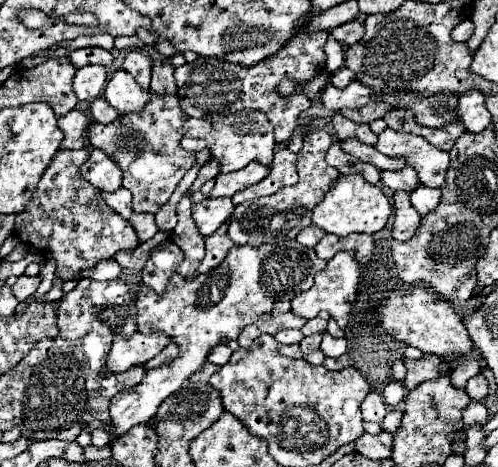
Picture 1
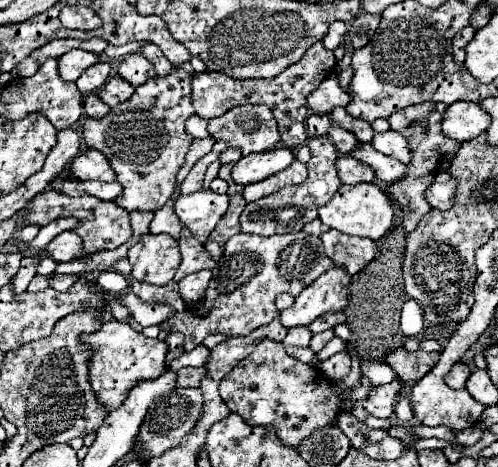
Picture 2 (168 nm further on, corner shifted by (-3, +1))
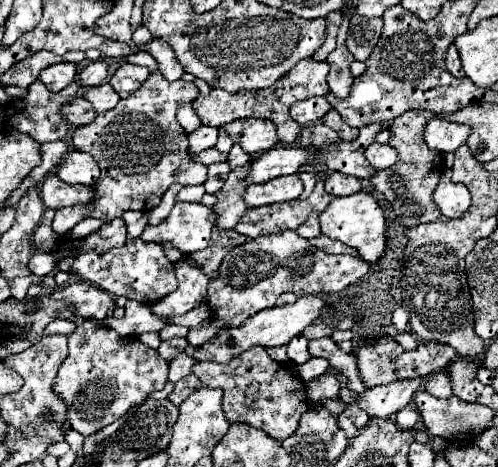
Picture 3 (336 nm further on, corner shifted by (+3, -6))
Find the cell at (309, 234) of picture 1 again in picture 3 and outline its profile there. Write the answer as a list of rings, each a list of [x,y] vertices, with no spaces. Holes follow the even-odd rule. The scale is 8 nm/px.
[[[309,215],[309,219],[307,219],[307,221],[305,221],[301,227],[297,227],[297,233],[299,233],[303,239],[313,239],[313,237],[321,235],[317,215]]]

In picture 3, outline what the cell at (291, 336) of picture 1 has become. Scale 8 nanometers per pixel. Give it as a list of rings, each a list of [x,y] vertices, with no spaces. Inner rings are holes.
[[[303,335],[293,337],[293,339],[287,343],[287,355],[289,355],[289,359],[291,359],[293,363],[297,363],[297,365],[309,361],[311,355],[309,355],[309,351],[307,351],[307,339],[305,339]]]

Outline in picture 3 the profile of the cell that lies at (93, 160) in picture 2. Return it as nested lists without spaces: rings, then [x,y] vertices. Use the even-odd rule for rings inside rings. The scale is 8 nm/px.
[[[73,151],[61,163],[57,177],[69,185],[95,185],[99,179],[99,167],[89,153]]]

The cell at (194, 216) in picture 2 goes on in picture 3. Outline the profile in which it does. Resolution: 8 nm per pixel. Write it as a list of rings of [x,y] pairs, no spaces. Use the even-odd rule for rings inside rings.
[[[175,203],[169,217],[157,225],[147,225],[141,233],[143,241],[171,241],[183,253],[193,253],[209,245],[211,229],[215,227],[215,211],[203,203]]]

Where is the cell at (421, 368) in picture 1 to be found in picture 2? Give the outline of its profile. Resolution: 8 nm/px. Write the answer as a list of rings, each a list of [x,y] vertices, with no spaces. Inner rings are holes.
[[[397,348],[397,352],[387,354],[387,364],[393,368],[393,372],[405,380],[405,382],[417,382],[423,378],[437,362],[439,362],[441,352],[407,352],[405,348]]]

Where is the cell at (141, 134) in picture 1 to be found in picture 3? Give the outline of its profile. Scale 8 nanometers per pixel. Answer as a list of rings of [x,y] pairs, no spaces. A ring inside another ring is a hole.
[[[155,71],[135,93],[131,93],[127,99],[121,99],[117,107],[99,113],[91,125],[77,127],[73,133],[75,149],[91,153],[101,167],[101,177],[95,185],[97,203],[57,209],[53,221],[55,233],[63,235],[65,231],[69,231],[69,227],[75,227],[85,217],[111,221],[115,217],[121,217],[129,209],[149,213],[159,205],[169,185],[205,183],[207,167],[191,159],[187,151],[187,133],[175,117],[179,105],[187,105],[197,97],[199,89],[195,87],[195,83],[187,83],[181,79],[169,83],[159,71]]]

